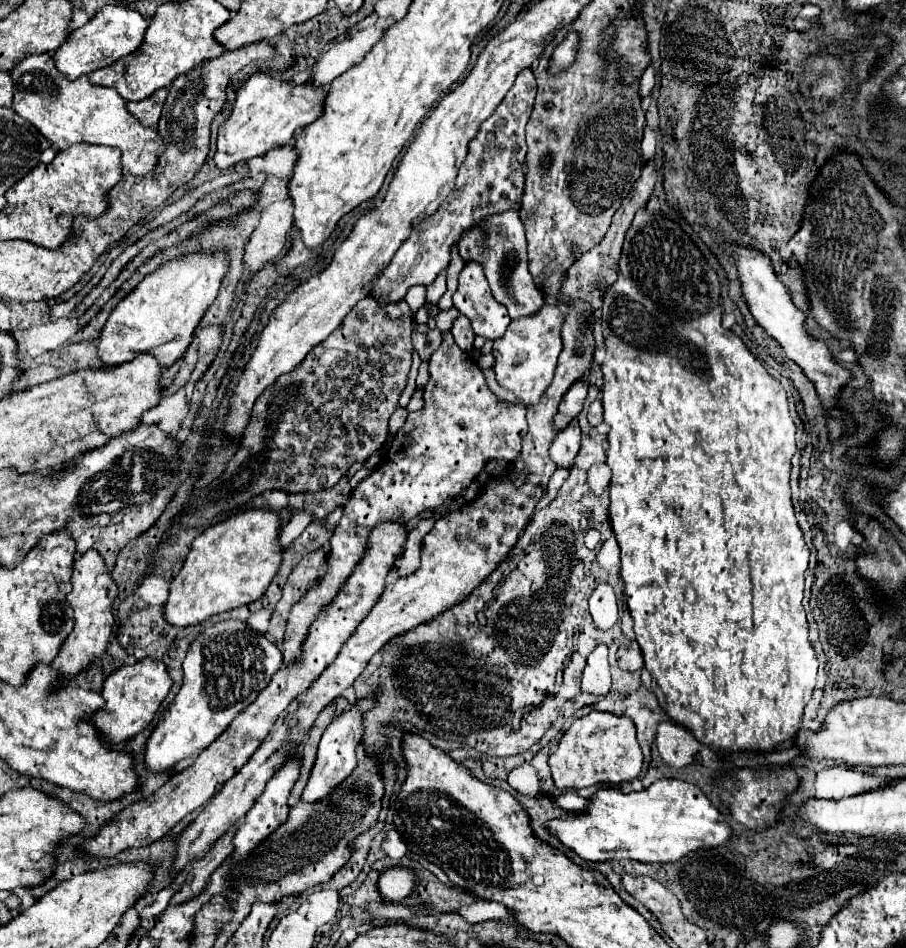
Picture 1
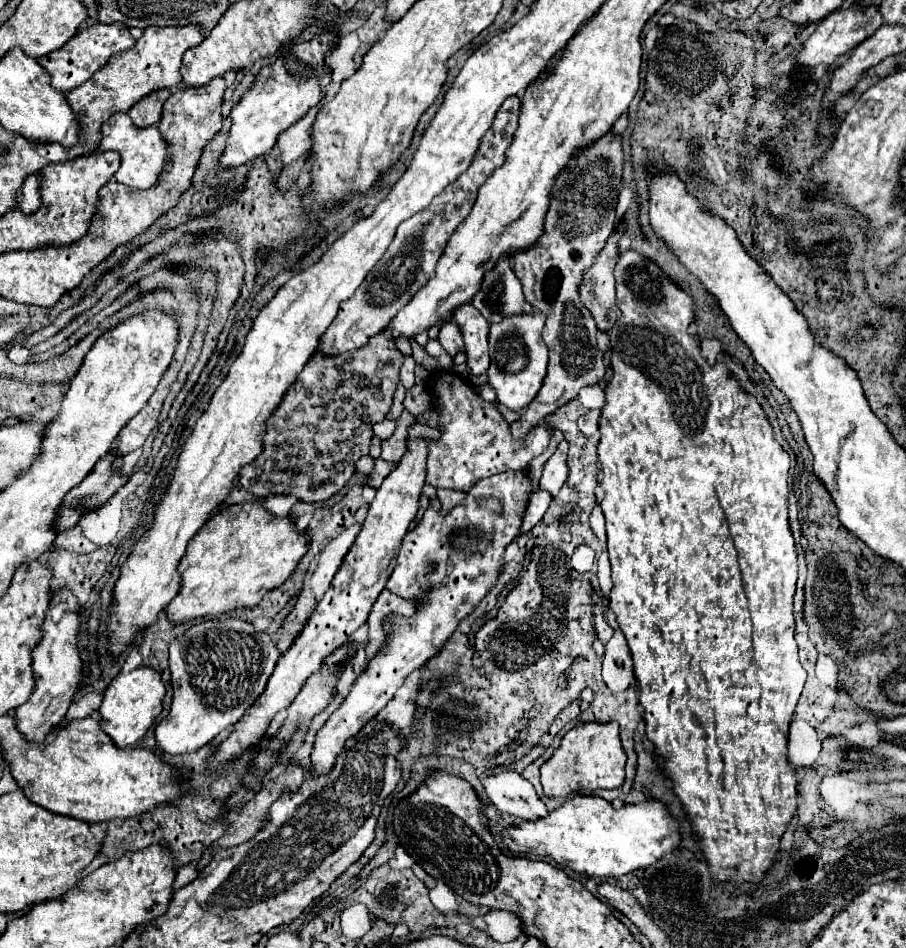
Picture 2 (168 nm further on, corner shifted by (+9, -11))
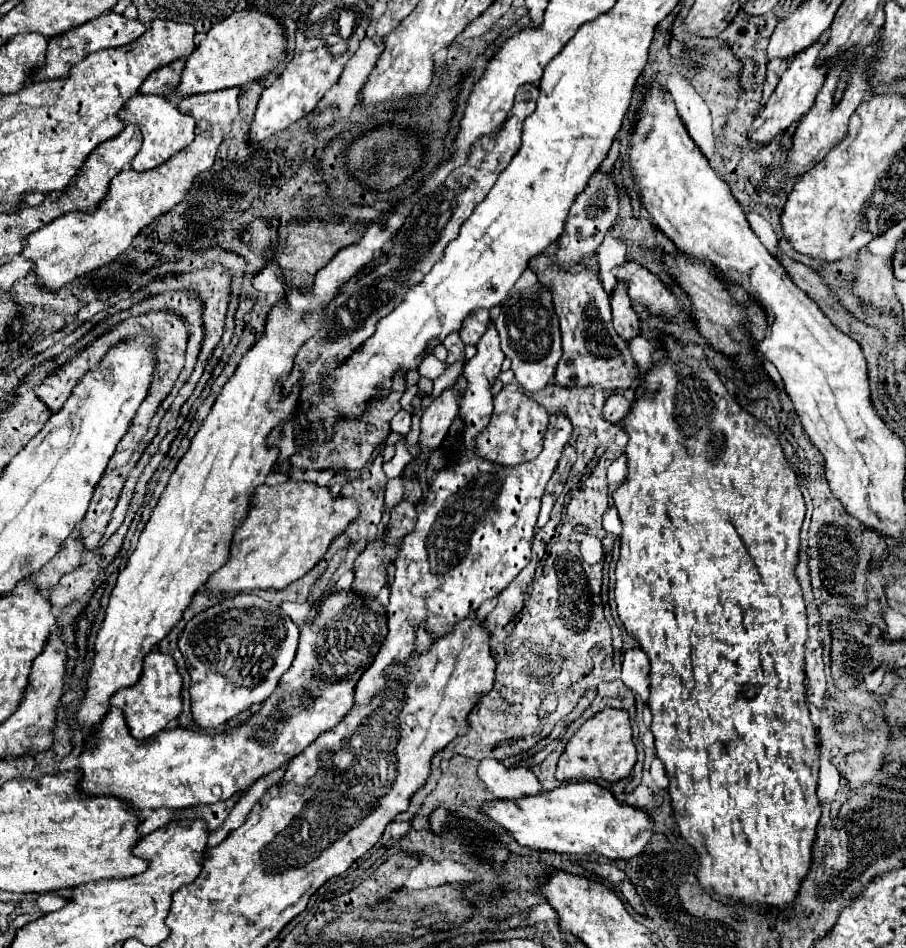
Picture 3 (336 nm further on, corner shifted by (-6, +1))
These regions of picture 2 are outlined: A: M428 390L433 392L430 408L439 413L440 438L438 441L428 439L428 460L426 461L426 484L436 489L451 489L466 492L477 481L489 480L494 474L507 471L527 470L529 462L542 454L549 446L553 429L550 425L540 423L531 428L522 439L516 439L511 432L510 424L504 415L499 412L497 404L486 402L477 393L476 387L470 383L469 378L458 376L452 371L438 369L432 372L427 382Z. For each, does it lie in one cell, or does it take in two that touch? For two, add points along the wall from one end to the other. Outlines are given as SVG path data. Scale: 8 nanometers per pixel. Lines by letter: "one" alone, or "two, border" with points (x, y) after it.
A: one

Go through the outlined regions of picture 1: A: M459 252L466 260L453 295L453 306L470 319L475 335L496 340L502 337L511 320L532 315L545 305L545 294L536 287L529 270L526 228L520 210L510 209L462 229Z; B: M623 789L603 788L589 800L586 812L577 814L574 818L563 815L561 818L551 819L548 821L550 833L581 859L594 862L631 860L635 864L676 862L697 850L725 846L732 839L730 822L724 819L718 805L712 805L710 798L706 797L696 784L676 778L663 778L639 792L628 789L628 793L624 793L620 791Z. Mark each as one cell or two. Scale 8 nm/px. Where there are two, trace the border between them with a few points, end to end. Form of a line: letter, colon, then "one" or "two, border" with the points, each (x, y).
A: two, border (466, 259), (475, 260), (483, 268), (491, 294), (505, 306), (506, 312), (511, 319)
B: one

